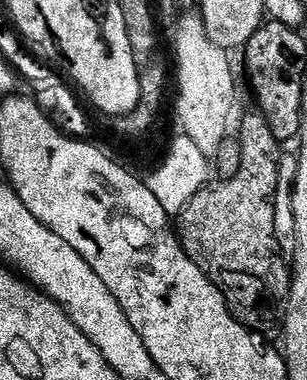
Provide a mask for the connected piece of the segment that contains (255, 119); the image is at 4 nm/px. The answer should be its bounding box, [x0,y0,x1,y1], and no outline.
[176,112,290,324]

